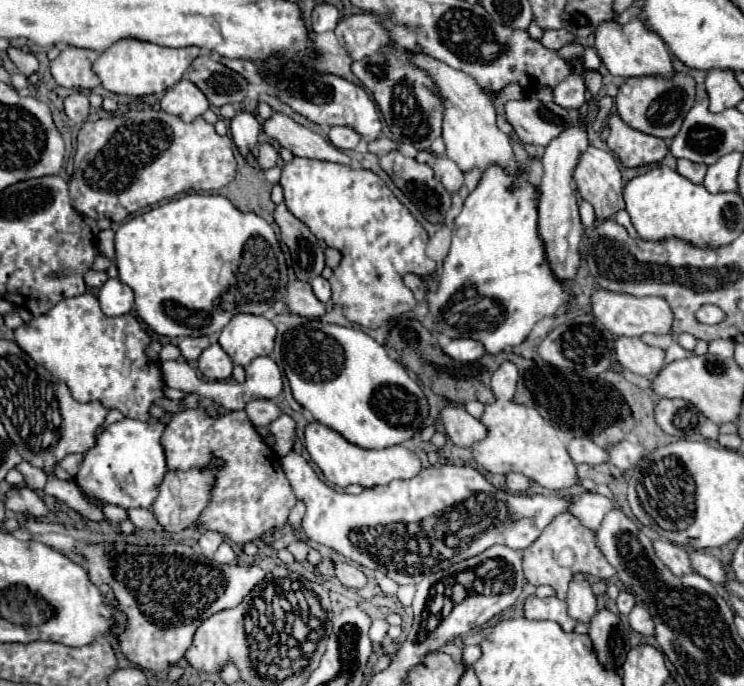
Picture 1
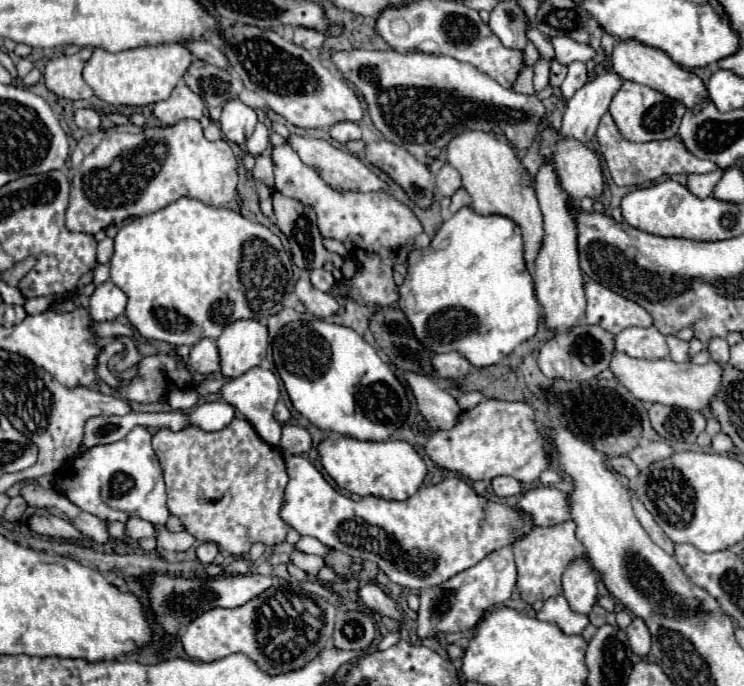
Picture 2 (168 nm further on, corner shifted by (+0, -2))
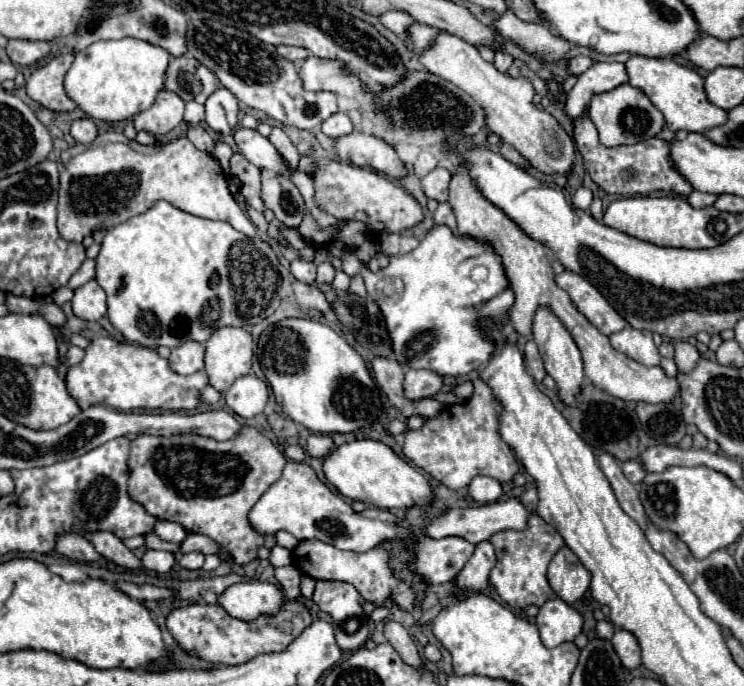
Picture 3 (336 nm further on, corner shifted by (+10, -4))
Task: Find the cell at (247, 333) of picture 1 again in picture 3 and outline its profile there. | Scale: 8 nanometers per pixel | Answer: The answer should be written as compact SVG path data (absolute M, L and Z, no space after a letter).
M220 327L206 341L206 373L210 385L224 393L238 377L250 373L252 337L242 327Z

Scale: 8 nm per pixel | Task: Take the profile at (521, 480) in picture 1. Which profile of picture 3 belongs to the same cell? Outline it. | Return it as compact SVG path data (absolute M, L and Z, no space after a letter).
M478 475L468 485L468 493L470 493L470 497L474 501L478 501L480 505L486 505L486 503L494 503L502 495L502 487L500 487L500 483L496 479Z

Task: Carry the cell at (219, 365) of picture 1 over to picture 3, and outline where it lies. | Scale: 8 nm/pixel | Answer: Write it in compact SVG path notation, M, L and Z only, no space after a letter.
M196 341L182 343L180 347L172 349L168 363L170 363L170 369L178 375L192 375L204 369L204 345Z

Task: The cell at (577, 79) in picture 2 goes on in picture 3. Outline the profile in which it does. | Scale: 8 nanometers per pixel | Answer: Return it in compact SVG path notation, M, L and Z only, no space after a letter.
M578 55L578 57L574 57L574 59L568 61L568 73L572 73L572 75L580 75L580 73L584 73L592 63L594 63L592 57Z

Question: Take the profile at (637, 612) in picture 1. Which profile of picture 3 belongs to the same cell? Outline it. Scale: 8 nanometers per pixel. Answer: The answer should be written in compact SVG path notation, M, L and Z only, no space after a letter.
M618 629L612 637L612 647L616 647L616 653L626 669L636 669L640 665L640 645L630 631Z

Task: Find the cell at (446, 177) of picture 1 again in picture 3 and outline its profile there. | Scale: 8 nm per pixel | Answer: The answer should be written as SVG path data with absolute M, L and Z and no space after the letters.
M436 167L426 177L422 177L422 189L428 199L448 201L448 185L450 185L450 173L444 167Z

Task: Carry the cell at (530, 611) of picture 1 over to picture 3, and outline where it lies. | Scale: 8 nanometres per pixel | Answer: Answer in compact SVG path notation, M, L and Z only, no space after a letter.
M560 597L544 603L536 617L542 643L552 649L562 643L574 641L582 631L582 615Z

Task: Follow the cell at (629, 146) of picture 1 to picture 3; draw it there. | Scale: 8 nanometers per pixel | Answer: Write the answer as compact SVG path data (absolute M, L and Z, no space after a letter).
M586 115L576 117L572 123L574 123L574 143L582 155L584 169L588 171L592 181L600 189L604 189L606 193L616 193L622 197L646 195L652 191L668 191L668 193L676 193L682 197L690 195L692 185L672 167L670 149L668 149L666 141L652 137L652 139L644 139L634 145L604 147L598 141L598 133L596 133L594 123Z

